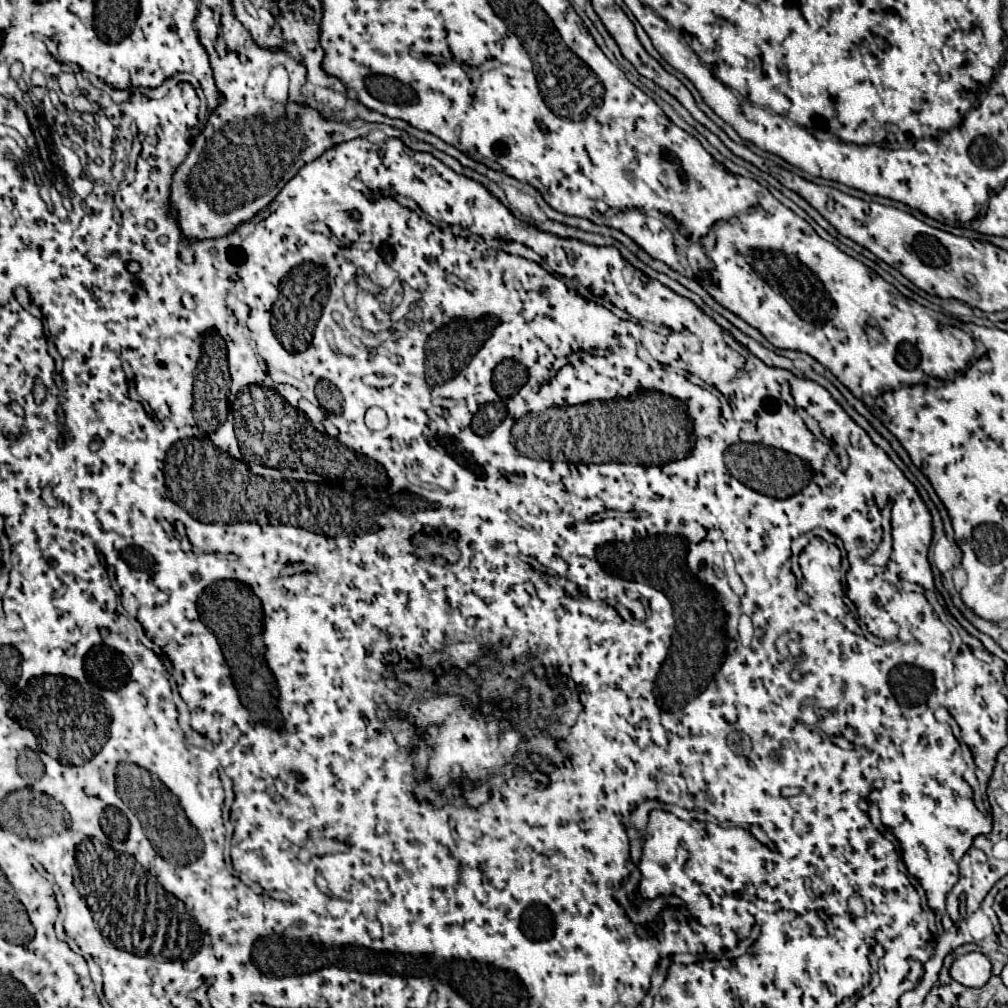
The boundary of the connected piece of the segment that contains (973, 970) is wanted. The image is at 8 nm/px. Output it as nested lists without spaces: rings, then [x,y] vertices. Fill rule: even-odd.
[[[969,952],[951,966],[951,978],[969,988],[981,988],[991,976],[991,962],[981,952]]]

